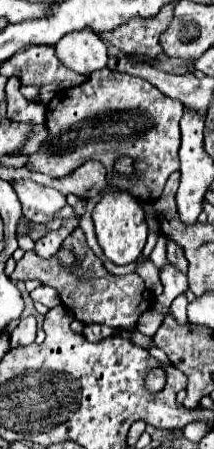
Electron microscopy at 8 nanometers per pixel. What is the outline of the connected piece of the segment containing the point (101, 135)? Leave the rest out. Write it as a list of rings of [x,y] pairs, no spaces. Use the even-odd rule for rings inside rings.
[[[97,70],[77,88],[57,92],[47,106],[49,140],[33,154],[27,168],[41,170],[53,178],[67,176],[87,160],[99,160],[107,170],[111,186],[129,190],[143,202],[161,196],[169,174],[179,170],[179,120],[183,104],[161,94],[151,82],[117,70]],[[127,156],[133,160],[133,174],[115,172],[115,162]]]

